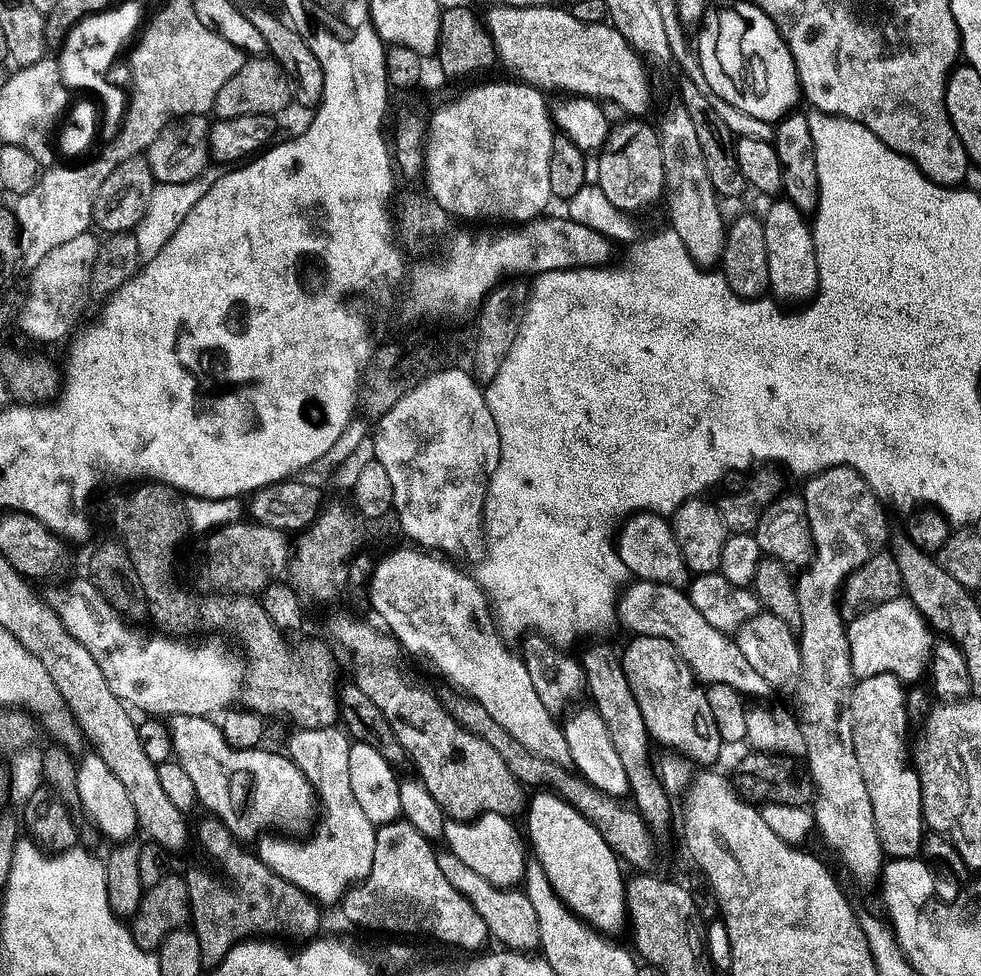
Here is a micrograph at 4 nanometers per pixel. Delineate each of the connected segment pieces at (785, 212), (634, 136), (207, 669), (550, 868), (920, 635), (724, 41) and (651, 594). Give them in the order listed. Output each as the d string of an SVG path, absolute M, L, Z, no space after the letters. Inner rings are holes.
M777 199L762 216L764 224L766 251L769 254L770 292L777 301L804 300L811 301L820 288L816 243L812 237L813 225L809 217L799 212L791 201Z
M624 118L608 135L599 153L600 165L595 165L594 180L610 202L625 214L635 214L648 208L665 195L668 171L661 135L644 118Z
M91 579L76 580L61 592L50 597L52 609L70 630L70 634L98 662L110 690L129 709L137 713L149 712L149 717L175 716L215 717L231 709L241 699L246 687L246 660L243 655L231 652L220 640L205 644L187 644L187 639L158 634L147 640L129 626L120 613L112 609L99 588ZM236 700L236 701L235 701ZM137 708L137 709L136 709Z
M539 791L529 801L526 817L528 816L528 834L536 847L536 860L543 867L559 898L571 909L579 919L594 930L605 936L614 936L628 924L627 881L622 872L622 862L616 852L610 850L609 844L602 834L599 834L593 824L569 803L551 792Z
M906 596L867 609L850 622L848 629L853 670L857 679L890 674L900 682L912 686L929 671L936 642L933 627L919 608Z
M744 2L734 5L733 8L724 8L721 12L709 11L698 33L700 33L698 51L706 81L710 82L711 89L721 95L726 102L743 113L750 114L752 118L773 125L788 116L797 107L796 103L801 103L800 79L788 43L782 38L776 23L761 8L754 7L750 2Z
M637 581L621 595L618 616L633 635L662 638L675 646L701 683L730 687L745 698L773 695L772 684L750 666L739 643L731 635L714 628L683 589L675 585Z

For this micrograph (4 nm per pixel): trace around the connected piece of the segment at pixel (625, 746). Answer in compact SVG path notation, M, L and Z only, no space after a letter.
M596 644L585 656L582 665L587 680L587 691L592 691L592 698L597 714L606 722L606 730L610 730L610 738L614 742L614 750L624 765L630 784L632 799L640 816L651 829L653 836L663 838L672 824L671 795L664 787L655 765L650 760L654 741L648 733L646 721L642 718L642 710L638 707L638 698L634 698L634 690L630 690L630 682L622 667L621 655L606 644Z

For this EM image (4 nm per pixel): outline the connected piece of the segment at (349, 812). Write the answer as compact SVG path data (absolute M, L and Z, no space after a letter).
M339 727L320 728L317 731L300 730L295 734L286 750L290 759L304 771L306 778L316 790L318 804L322 809L322 815L319 817L320 825L318 820L315 825L316 833L304 841L294 840L298 838L281 838L276 834L265 835L259 841L258 855L271 872L278 874L278 878L290 882L290 886L298 886L298 890L302 890L317 904L339 905L348 895L348 891L357 884L363 884L364 879L370 874L374 866L374 846L378 828L370 822L370 818L366 818L366 813L362 811L362 805L354 794L354 782L350 782L350 750L353 745L350 736Z

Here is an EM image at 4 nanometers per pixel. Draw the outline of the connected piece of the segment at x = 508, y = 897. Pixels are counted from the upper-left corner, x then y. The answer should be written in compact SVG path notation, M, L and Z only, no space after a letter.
M449 850L439 853L438 866L442 866L442 874L446 874L450 886L454 886L454 890L458 890L458 894L462 894L462 898L466 898L466 902L470 902L470 906L474 906L474 910L478 910L482 922L486 922L489 937L495 943L496 940L500 943L497 945L525 954L535 953L541 947L537 911L534 910L524 891L492 885L486 878L482 878L481 875L470 870Z

